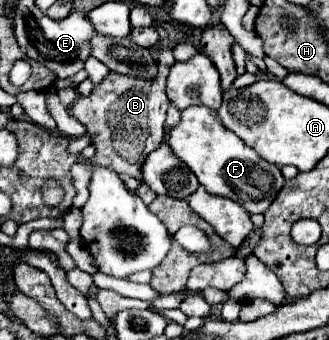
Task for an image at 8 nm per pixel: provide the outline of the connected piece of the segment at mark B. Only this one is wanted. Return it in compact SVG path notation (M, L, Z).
M163 42L163 48L159 52L159 74L155 82L143 82L135 78L127 78L121 74L109 74L99 86L93 88L93 92L87 98L79 98L71 112L73 116L85 124L87 132L93 136L93 144L97 146L95 158L91 158L85 166L73 166L73 184L77 190L77 196L73 200L73 206L81 208L85 204L87 186L91 180L91 166L105 166L117 174L129 174L137 180L141 180L141 166L149 152L159 148L163 136L165 136L165 114L169 108L169 98L165 96L165 80L169 74L169 68L175 64L173 48L169 42Z

